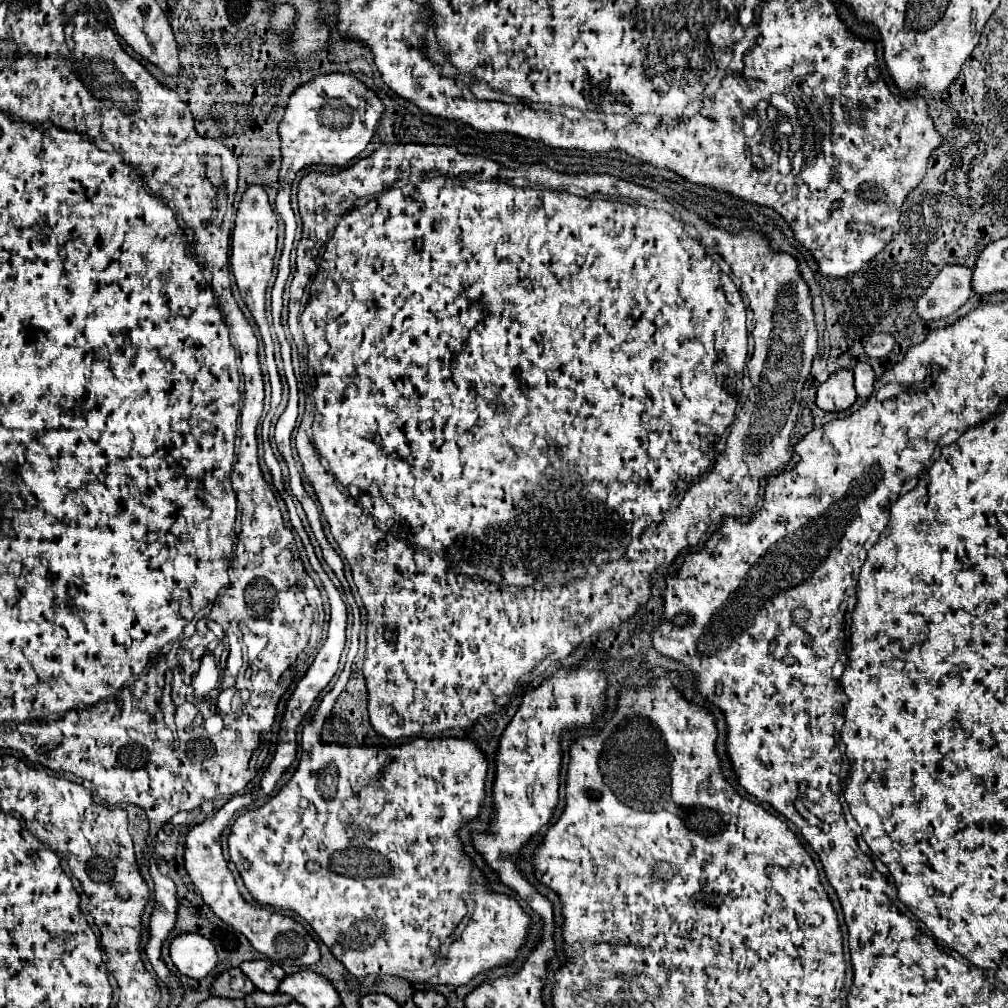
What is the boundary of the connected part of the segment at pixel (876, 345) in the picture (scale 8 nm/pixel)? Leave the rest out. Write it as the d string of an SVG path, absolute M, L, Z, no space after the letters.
M876 333L870 337L870 341L866 343L864 351L868 357L886 357L894 347L894 337L892 335L886 335L886 333Z

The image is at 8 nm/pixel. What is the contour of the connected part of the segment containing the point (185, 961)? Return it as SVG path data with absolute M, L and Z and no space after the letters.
M180 933L170 941L170 959L178 971L192 979L206 977L218 963L214 945L200 933Z

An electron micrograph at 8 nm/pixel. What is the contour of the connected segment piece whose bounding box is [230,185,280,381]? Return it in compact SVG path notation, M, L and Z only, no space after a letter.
M250 185L246 189L246 193L242 195L242 201L238 205L238 213L236 213L236 225L232 231L232 271L240 289L240 295L244 299L244 303L248 305L258 331L264 339L264 347L266 347L266 367L268 367L268 377L270 381L280 381L278 369L276 369L276 361L274 361L274 343L270 337L270 329L268 329L268 321L266 321L266 313L264 313L264 301L266 301L266 287L272 275L272 267L274 267L274 255L276 255L276 235L278 235L278 219L274 215L274 209L268 201L268 195L264 191L262 185Z

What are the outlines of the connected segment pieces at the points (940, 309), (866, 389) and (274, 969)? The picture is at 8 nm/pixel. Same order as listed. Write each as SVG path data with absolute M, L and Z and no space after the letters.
M948 265L918 299L914 311L924 321L936 321L958 311L972 293L972 269Z
M858 363L854 367L854 379L856 379L856 393L858 397L870 397L874 393L874 369L868 363Z
M260 959L260 961L246 961L240 963L242 973L256 985L256 989L264 993L276 993L280 981L284 979L284 969L272 961Z

